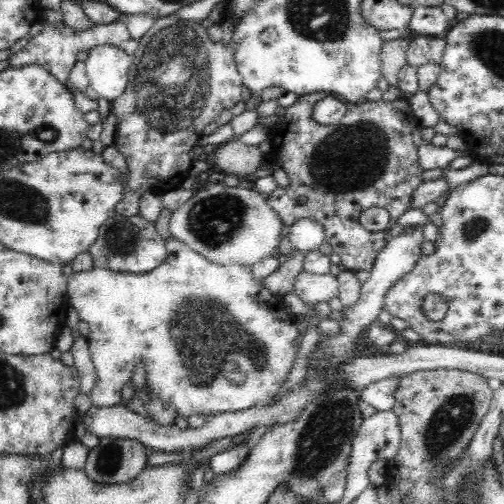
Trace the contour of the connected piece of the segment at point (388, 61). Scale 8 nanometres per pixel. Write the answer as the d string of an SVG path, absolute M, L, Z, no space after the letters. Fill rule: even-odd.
M402 36L399 39L383 41L381 46L381 69L383 78L388 81L390 86L400 90L399 99L408 101L409 98L402 93L397 77L398 71L406 64L406 52L409 47L409 39Z

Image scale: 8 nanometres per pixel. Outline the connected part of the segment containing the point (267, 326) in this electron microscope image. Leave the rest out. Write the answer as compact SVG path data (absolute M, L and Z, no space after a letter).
M170 238L165 242L165 248L167 249L166 260L147 273L118 273L106 268L94 267L89 271L72 273L69 276L67 302L78 313L78 318L89 324L89 333L86 337L94 367L96 367L96 375L98 375L96 384L89 394L93 404L100 408L120 405L122 402L122 388L128 381L131 381L132 374L139 363L144 364L147 375L145 377L147 396L160 397L160 401L168 403L170 407L174 408L176 415L179 414L184 418L197 414L203 415L205 420L208 420L211 416L221 412L243 411L256 405L270 404L280 388L286 383L295 364L300 348L300 342L296 340L299 333L296 321L282 304L278 304L276 295L272 295L270 291L260 285L260 281L256 281L252 277L250 268L238 264L212 264L202 257L200 253L192 251L184 243L174 238Z

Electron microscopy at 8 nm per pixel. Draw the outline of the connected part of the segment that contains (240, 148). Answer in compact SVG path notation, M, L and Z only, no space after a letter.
M235 138L231 142L218 145L210 159L224 175L243 175L251 178L264 159L264 155L256 146L247 146Z

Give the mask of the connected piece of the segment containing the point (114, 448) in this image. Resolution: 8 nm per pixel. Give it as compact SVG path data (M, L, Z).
M106 436L100 438L99 444L90 449L84 471L90 480L103 485L124 484L134 480L148 466L146 459L150 452L137 440Z

